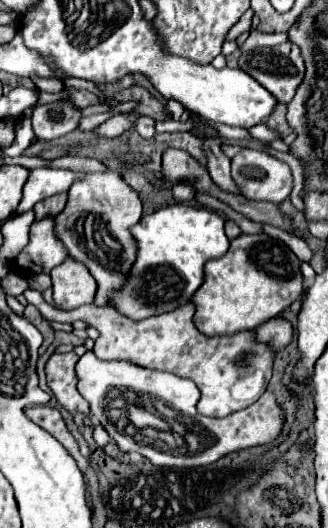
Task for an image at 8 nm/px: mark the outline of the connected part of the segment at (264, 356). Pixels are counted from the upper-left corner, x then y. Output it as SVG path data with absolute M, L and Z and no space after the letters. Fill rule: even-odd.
M26 288L24 296L30 304L34 304L40 310L40 314L46 320L69 324L82 320L96 328L100 332L100 336L94 342L94 354L102 360L130 360L130 362L142 364L146 368L166 370L176 376L190 378L200 390L200 400L198 400L196 408L204 416L222 418L236 410L250 406L252 400L234 400L232 398L232 392L230 392L232 386L238 380L242 380L258 370L264 372L264 378L272 376L272 364L274 364L276 354L266 342L256 340L254 330L236 332L232 336L208 338L208 336L200 334L198 328L194 326L194 322L192 322L194 304L190 304L190 302L180 306L178 310L146 318L144 322L132 322L132 320L116 314L116 310L112 306L86 304L72 312L62 312L50 304L46 304L38 290ZM188 356L190 356L190 366L188 366ZM220 402L224 402L224 406L220 406Z

